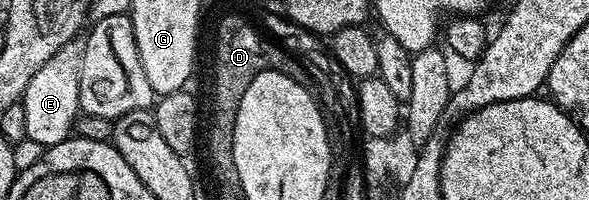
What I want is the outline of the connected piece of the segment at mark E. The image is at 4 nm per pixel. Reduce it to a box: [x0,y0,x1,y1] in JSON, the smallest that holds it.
[21,55,80,146]

